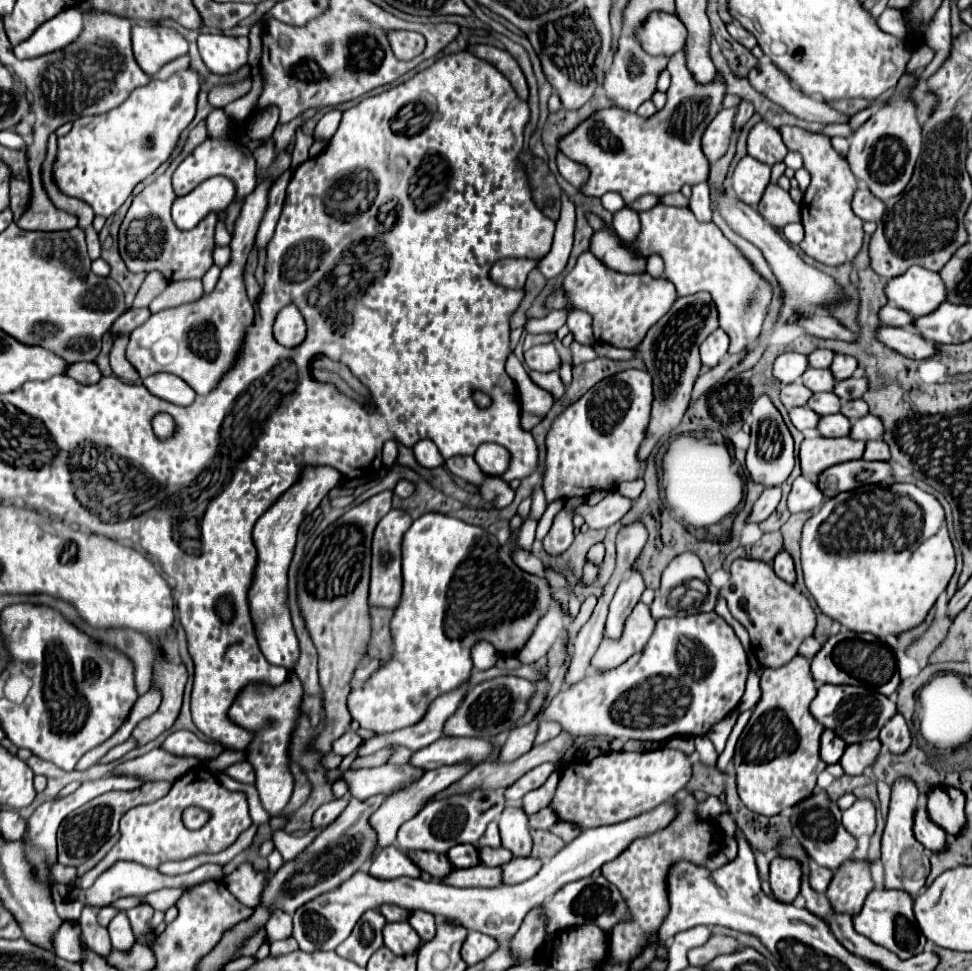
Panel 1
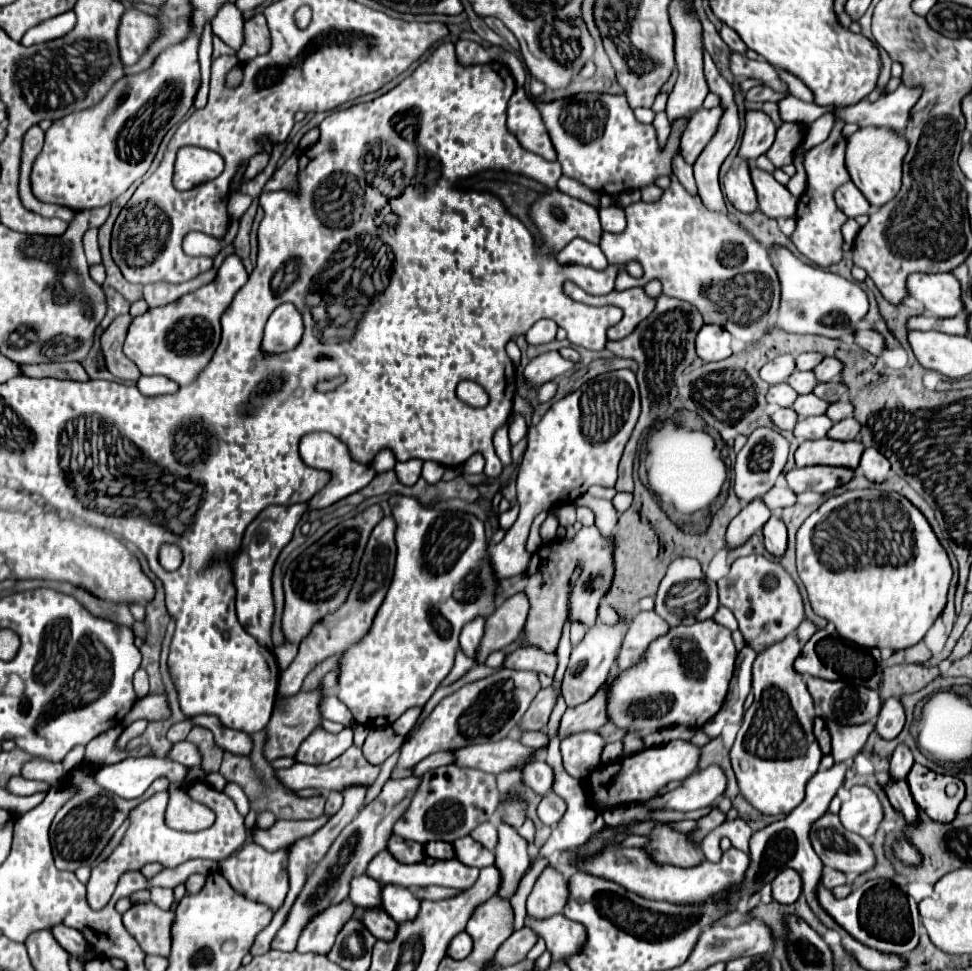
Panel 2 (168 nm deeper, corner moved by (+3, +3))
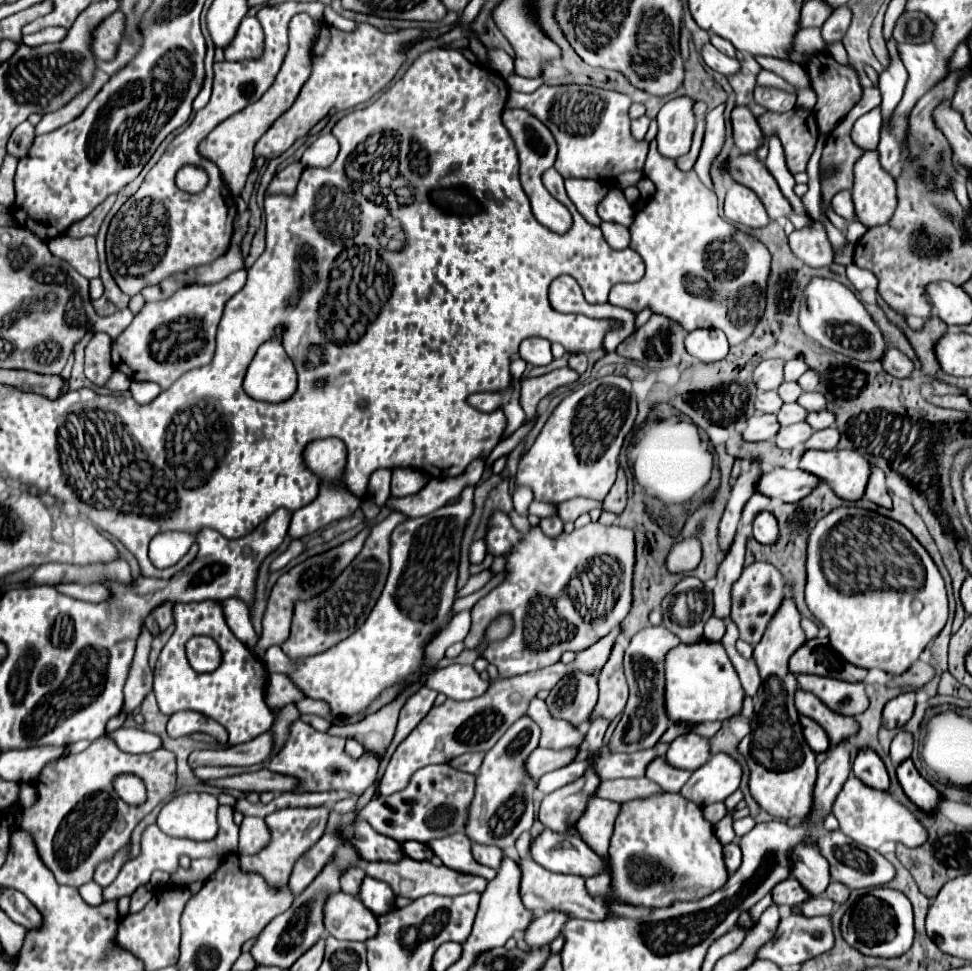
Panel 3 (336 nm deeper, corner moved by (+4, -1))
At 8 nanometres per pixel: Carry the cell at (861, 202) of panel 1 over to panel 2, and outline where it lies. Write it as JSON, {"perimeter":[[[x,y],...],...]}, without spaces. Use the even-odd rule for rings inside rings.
{"perimeter":[[[847,182],[847,184],[843,184],[843,186],[839,186],[835,190],[835,204],[849,218],[855,218],[859,214],[869,214],[871,212],[869,202],[865,200],[865,196],[857,190],[857,186],[853,182]]]}

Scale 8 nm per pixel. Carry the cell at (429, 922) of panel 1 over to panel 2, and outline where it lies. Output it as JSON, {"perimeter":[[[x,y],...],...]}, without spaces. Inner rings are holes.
{"perimeter":[[[383,886],[381,888],[381,908],[395,920],[413,920],[419,912],[419,900],[409,888],[403,886]]]}

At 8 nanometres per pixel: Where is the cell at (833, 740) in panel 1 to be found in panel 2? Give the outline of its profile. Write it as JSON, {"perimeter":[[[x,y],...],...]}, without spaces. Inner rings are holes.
{"perimeter":[[[815,718],[815,720],[813,720],[813,734],[815,734],[817,742],[819,742],[821,752],[823,752],[823,754],[829,754],[829,752],[831,752],[831,744],[829,744],[829,730],[827,730],[827,726],[825,726],[825,722],[823,722],[821,718]]]}

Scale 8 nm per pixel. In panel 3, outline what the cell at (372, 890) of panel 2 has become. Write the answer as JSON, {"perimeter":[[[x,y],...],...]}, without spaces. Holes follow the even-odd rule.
{"perimeter":[[[356,866],[356,868],[348,870],[348,872],[344,872],[344,878],[340,880],[340,884],[342,884],[342,892],[352,894],[352,896],[358,896],[364,876],[366,876],[366,872],[364,872],[364,868],[360,868],[360,866]]]}

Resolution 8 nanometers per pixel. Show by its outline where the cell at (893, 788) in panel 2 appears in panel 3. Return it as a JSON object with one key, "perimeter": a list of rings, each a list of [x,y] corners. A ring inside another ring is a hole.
{"perimeter":[[[860,750],[858,756],[856,756],[856,760],[854,760],[852,772],[866,786],[872,786],[876,790],[886,790],[886,792],[890,790],[890,778],[888,778],[886,766],[876,756],[874,750]]]}

